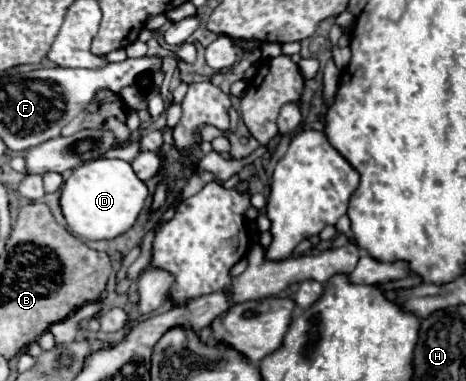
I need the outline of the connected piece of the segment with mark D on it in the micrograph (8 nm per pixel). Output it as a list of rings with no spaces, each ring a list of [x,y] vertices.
[[[98,158],[98,160],[92,160],[88,164],[74,168],[72,174],[64,180],[64,184],[60,188],[60,206],[62,206],[62,214],[64,214],[66,224],[72,234],[86,238],[86,240],[108,240],[108,238],[116,238],[116,236],[124,234],[136,222],[136,218],[146,202],[146,196],[148,196],[146,184],[142,180],[138,180],[138,176],[134,174],[134,170],[128,162],[116,160],[116,158]]]

